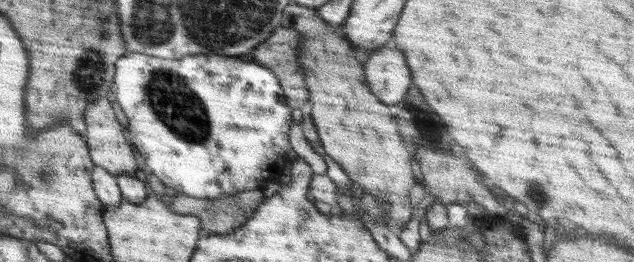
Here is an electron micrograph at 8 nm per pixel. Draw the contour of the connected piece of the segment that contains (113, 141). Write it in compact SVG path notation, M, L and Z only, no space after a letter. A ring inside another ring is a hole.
M98 97L100 101L89 106L85 112L86 139L90 144L90 157L94 166L108 170L116 177L119 174L134 175L138 169L134 151L124 137L124 127L118 123L110 101Z

